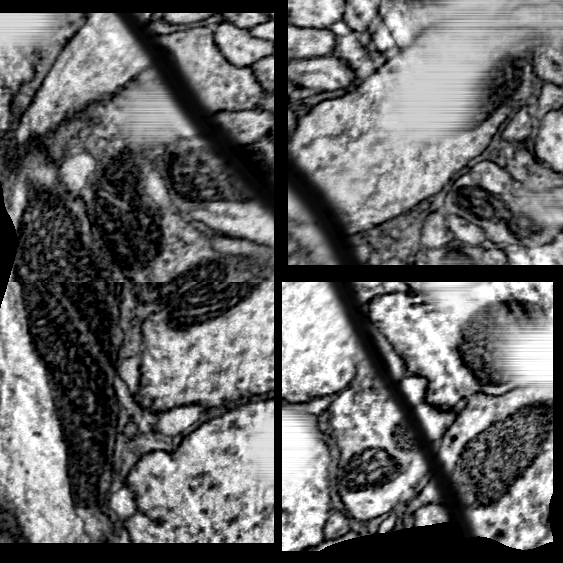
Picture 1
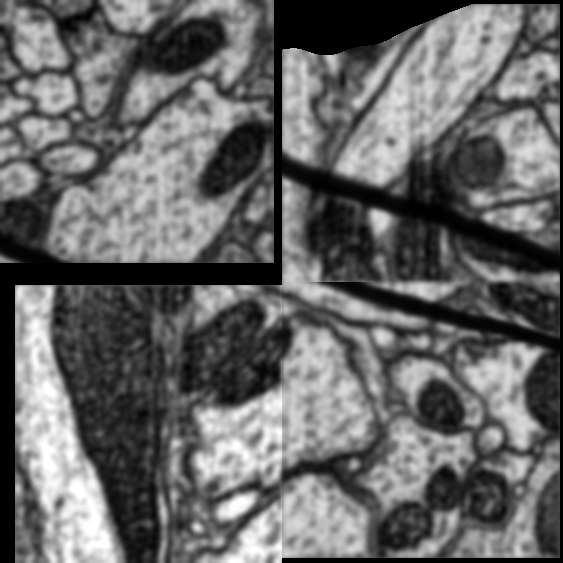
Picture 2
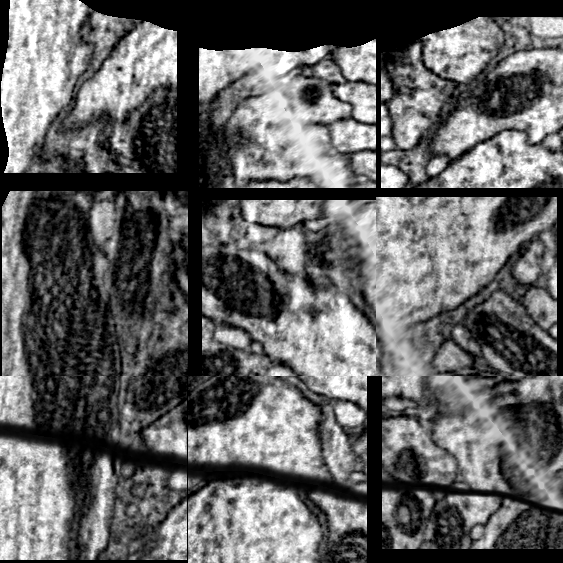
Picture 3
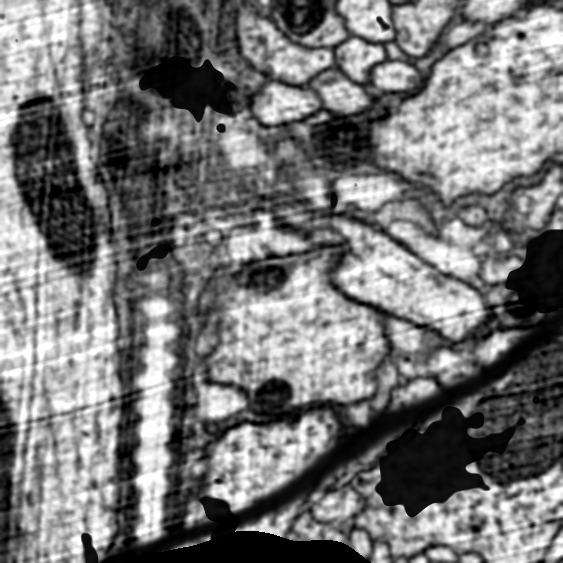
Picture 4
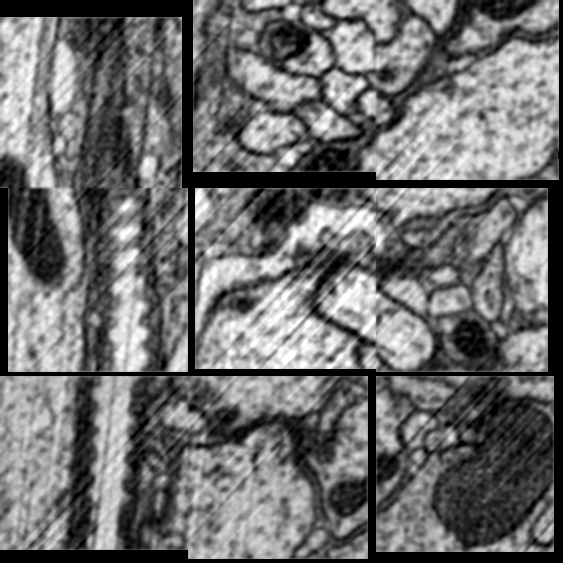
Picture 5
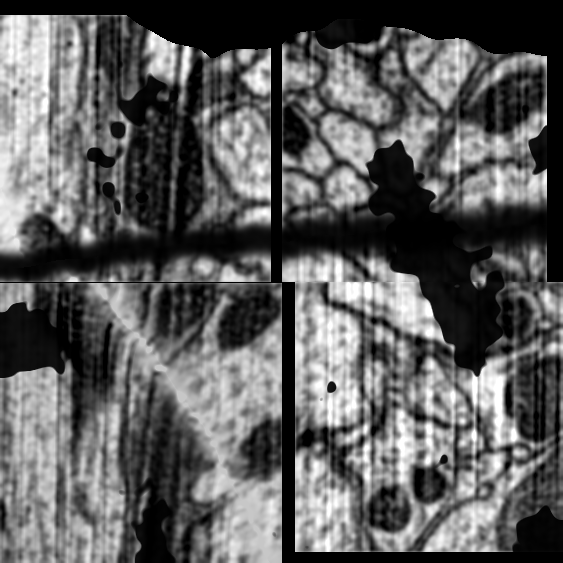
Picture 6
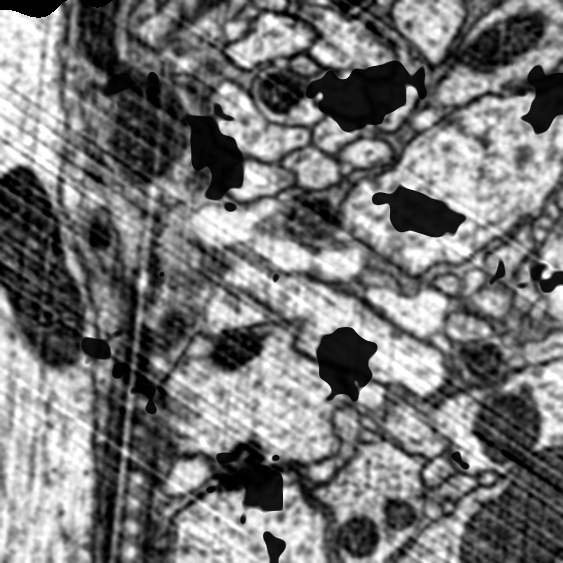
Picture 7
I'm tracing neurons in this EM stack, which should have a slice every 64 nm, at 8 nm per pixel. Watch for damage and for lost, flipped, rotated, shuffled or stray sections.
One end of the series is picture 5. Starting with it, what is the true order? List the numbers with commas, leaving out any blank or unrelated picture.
5, 4, 7, 6, 3, 2, 1

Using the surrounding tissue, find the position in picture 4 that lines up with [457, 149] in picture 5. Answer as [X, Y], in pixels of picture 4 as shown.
[493, 116]

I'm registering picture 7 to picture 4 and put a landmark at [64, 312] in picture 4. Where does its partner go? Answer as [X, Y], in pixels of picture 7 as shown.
[40, 383]

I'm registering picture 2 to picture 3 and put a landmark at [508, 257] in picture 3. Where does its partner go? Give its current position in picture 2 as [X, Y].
[235, 208]

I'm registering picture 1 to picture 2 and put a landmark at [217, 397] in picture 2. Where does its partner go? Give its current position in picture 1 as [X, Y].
[175, 312]

